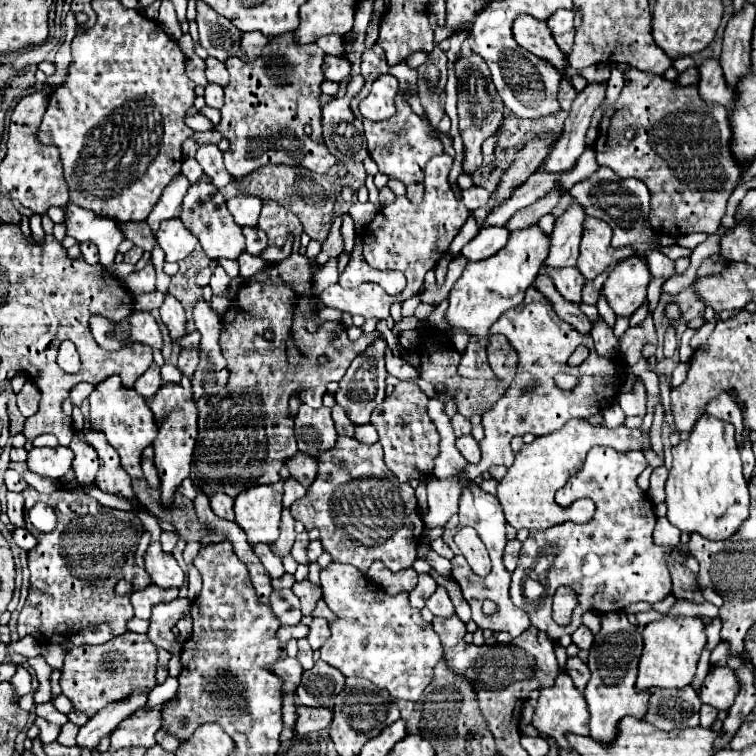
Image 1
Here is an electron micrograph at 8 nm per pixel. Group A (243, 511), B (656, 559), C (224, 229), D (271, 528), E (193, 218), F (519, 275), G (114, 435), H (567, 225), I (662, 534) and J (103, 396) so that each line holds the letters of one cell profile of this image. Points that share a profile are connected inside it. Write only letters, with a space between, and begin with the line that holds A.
A D
B
C E
F
G J
H
I

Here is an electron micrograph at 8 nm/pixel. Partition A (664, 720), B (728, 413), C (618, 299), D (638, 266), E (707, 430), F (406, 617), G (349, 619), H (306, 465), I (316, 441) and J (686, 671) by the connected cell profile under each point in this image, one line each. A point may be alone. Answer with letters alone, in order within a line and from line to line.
A
B
C D
E
F G
H
I
J

